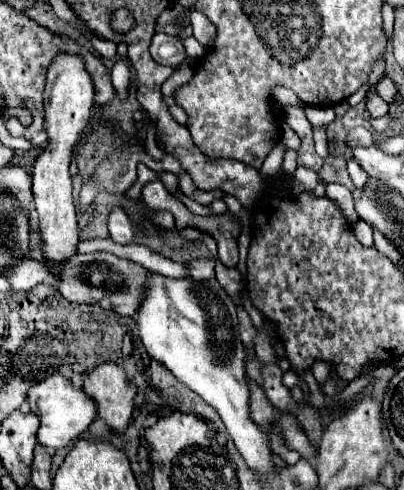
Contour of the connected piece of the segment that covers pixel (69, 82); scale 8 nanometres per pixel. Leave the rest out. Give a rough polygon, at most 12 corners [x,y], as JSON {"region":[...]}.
{"region":[[84,57],[48,65],[32,193],[44,257],[80,241],[68,167],[94,109]]}

